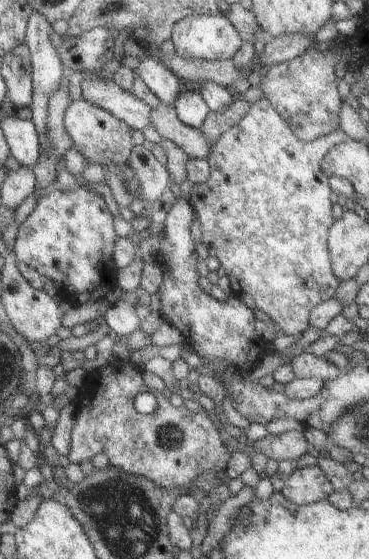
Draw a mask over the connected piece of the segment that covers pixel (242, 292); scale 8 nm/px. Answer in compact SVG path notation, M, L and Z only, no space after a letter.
M261 98L252 103L250 110L239 120L231 129L228 129L211 147L207 161L210 165L210 176L207 181L193 185L189 193L189 202L192 204L199 223L201 223L202 235L201 243L209 248L211 256L217 257L221 267L230 281L233 295L239 298L249 309L261 309L265 315L269 315L276 326L278 333L297 334L302 333L310 326L308 322L310 311L318 306L322 301L334 297L335 290L340 284L340 279L333 275L330 253L328 252L327 236L328 229L334 222L331 212L331 191L330 177L325 175L322 170L322 159L325 154L337 143L347 139L346 133L337 128L327 135L304 142L296 138L291 131L289 124L277 113L277 110L268 102L268 99Z

